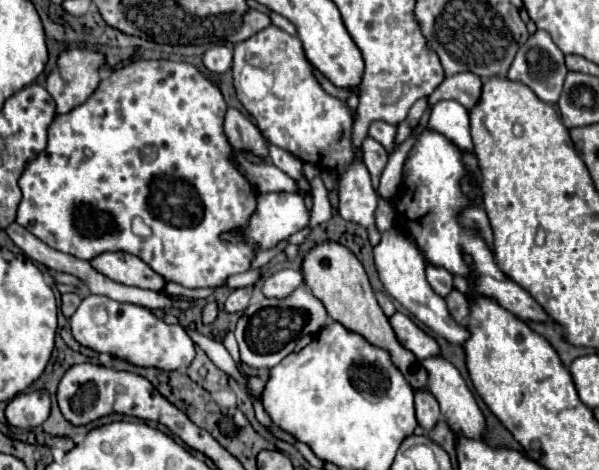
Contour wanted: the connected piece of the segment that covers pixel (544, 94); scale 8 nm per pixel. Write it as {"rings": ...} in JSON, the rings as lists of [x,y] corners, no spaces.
{"rings":[[[536,30],[528,38],[528,42],[518,50],[518,54],[516,54],[516,58],[514,58],[514,62],[512,62],[510,70],[508,70],[508,78],[510,80],[524,82],[526,86],[530,86],[534,90],[534,94],[540,100],[544,100],[548,104],[556,104],[558,102],[566,74],[568,74],[568,70],[566,70],[566,64],[564,64],[562,50],[554,44],[550,34],[542,32],[542,30]]]}

